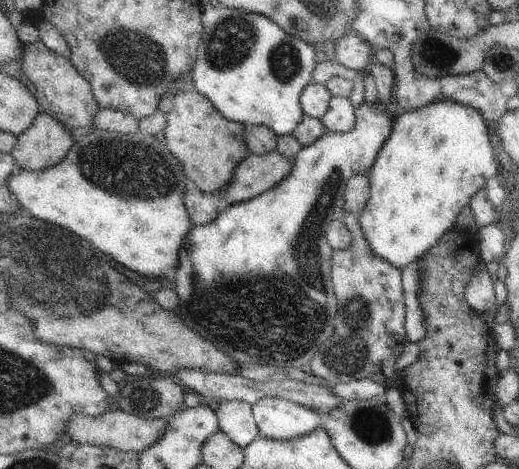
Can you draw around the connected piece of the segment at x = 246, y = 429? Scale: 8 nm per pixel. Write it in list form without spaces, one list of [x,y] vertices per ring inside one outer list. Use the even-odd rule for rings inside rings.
[[[223,400],[215,408],[219,429],[240,448],[245,449],[258,437],[258,429],[252,416],[252,406],[246,401]]]

